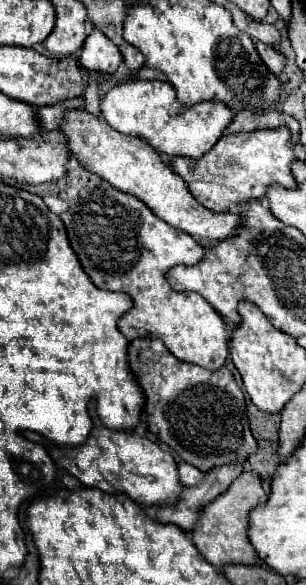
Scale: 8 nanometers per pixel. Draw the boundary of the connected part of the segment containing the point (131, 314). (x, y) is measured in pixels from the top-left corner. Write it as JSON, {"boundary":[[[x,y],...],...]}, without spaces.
{"boundary":[[[109,188],[109,190],[93,190],[87,198],[81,198],[75,206],[71,206],[63,216],[61,216],[65,228],[67,228],[67,236],[69,242],[75,250],[75,254],[79,256],[85,272],[89,274],[89,278],[93,278],[93,282],[99,288],[105,290],[125,290],[135,306],[133,310],[129,310],[127,314],[123,314],[123,318],[119,320],[119,330],[129,338],[161,338],[165,342],[165,346],[169,346],[171,354],[177,356],[183,362],[189,364],[197,364],[203,366],[207,370],[217,370],[225,364],[227,356],[229,356],[229,332],[227,326],[221,318],[221,314],[217,314],[217,310],[213,310],[213,306],[209,306],[209,302],[205,302],[205,298],[201,296],[191,296],[191,294],[181,294],[175,292],[169,282],[167,282],[167,272],[173,266],[195,266],[197,262],[201,262],[205,258],[205,248],[191,238],[189,234],[171,228],[167,222],[163,222],[159,216],[155,216],[151,212],[149,206],[145,206],[139,198],[125,194],[117,188]]]}

